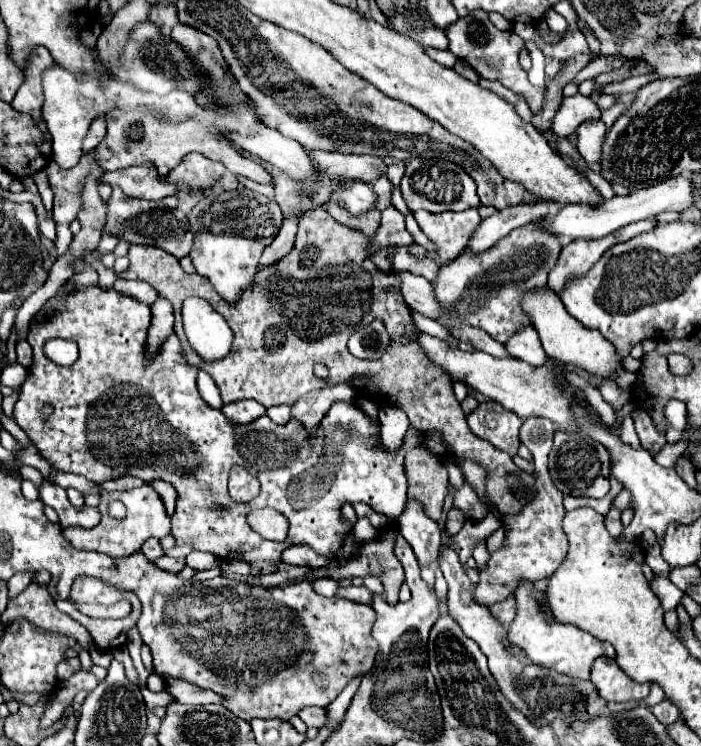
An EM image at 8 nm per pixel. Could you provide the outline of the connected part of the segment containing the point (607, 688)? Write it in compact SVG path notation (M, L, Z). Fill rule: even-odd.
M599 658L591 670L591 682L599 688L601 698L607 702L629 702L643 700L649 694L651 684L637 684L631 680L615 660Z

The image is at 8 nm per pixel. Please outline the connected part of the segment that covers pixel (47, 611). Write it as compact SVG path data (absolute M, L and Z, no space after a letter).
M29 584L25 592L21 592L15 600L9 600L7 610L1 616L1 624L9 624L15 618L25 618L33 622L39 628L45 628L49 632L59 632L65 636L75 638L85 650L93 648L93 640L87 634L87 630L77 624L71 616L57 610L53 598L49 596L45 586Z

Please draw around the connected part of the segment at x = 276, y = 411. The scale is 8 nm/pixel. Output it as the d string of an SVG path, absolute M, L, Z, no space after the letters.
M273 406L273 408L267 410L267 414L271 416L271 420L275 424L285 424L291 416L291 406Z

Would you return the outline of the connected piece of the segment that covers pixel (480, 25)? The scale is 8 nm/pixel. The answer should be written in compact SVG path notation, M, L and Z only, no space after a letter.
M471 12L469 16L459 18L457 22L449 24L445 28L445 36L449 40L449 52L453 52L458 59L465 60L481 78L499 80L503 86L521 94L527 100L531 112L539 114L539 110L545 104L545 92L547 90L529 84L527 72L519 64L519 54L521 54L525 42L513 30L507 30L507 32L497 30L489 22L489 16L485 12Z

